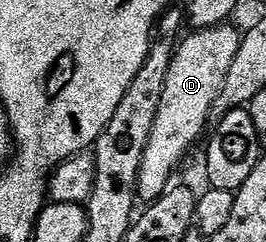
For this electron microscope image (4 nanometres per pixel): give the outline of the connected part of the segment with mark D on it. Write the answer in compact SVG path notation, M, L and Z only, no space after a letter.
M231 23L197 29L189 34L188 38L185 36L177 44L176 51L172 54L166 87L162 91L162 103L158 103L158 119L154 119L154 131L150 131L146 151L142 155L136 192L139 200L144 203L156 201L173 184L172 176L175 175L176 168L183 163L192 144L200 136L205 136L212 108L222 91L222 83L226 83L230 63L234 63L234 55L238 55L242 36Z

